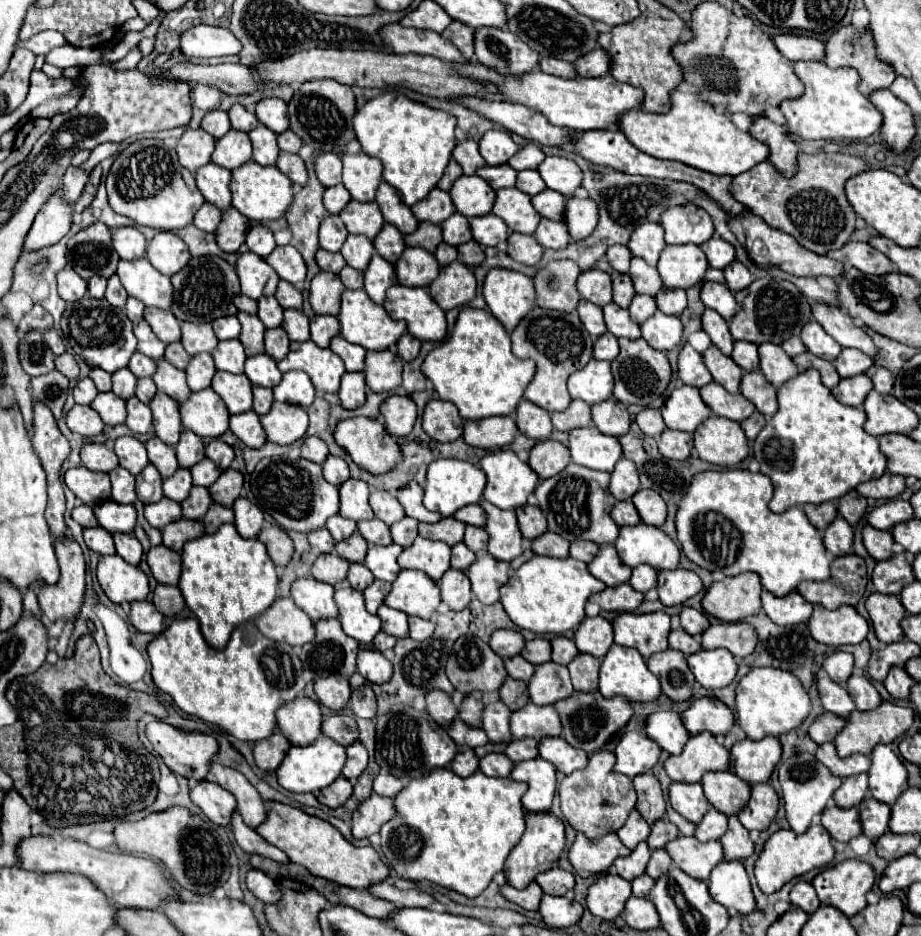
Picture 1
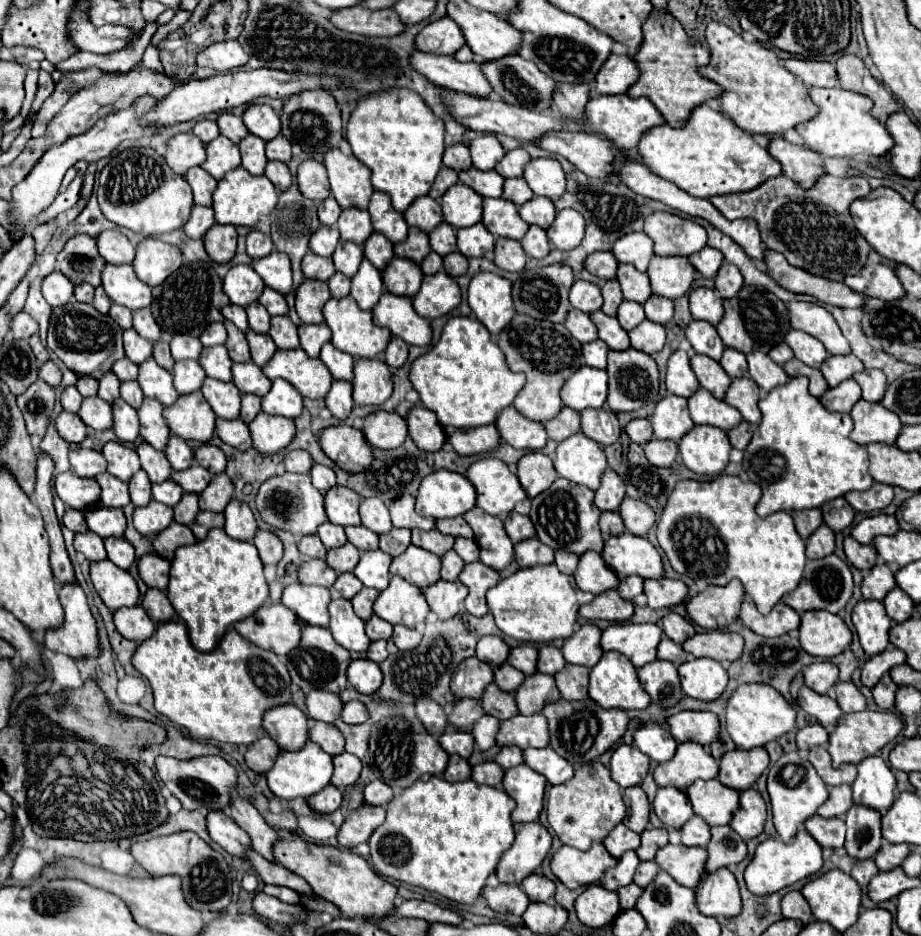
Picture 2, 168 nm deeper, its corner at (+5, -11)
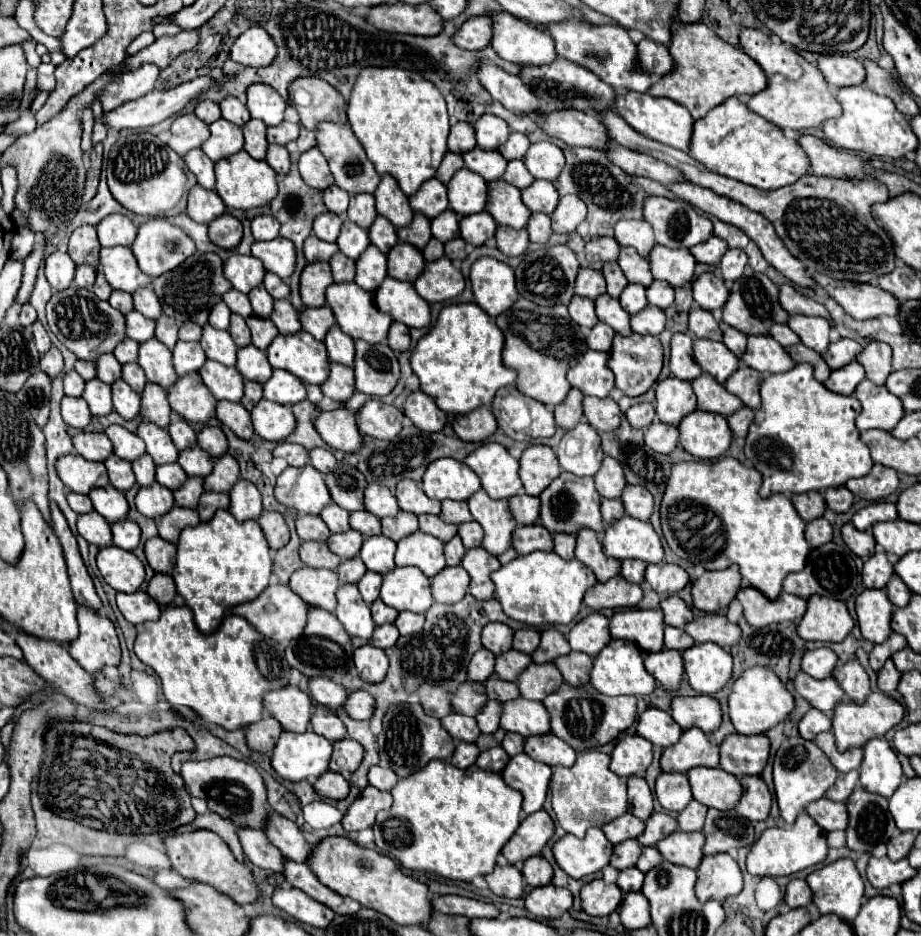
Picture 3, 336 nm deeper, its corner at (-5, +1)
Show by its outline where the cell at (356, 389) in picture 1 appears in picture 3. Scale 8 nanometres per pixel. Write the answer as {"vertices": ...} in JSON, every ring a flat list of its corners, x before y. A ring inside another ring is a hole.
{"vertices":[[330,363,330,377,322,385,322,393,338,403,346,403,354,395,354,389,354,369,340,363]]}

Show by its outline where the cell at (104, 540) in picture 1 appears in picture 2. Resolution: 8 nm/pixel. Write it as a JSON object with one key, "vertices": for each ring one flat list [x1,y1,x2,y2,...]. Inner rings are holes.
{"vertices":[[92,531,78,533,74,537,74,549,78,553,82,553,88,561,102,561,102,559,106,559,104,541,96,533,92,533]]}

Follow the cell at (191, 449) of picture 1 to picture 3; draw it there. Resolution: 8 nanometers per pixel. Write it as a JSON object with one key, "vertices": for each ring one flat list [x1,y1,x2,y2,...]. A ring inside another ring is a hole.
{"vertices":[[176,421,176,423,170,423,170,437,176,445,178,451,184,451,184,449,190,449,190,447,196,447,196,433,194,429,186,423,186,421]]}

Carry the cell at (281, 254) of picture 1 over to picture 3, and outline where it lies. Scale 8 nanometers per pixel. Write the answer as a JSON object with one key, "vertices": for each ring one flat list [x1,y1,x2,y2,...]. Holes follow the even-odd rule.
{"vertices":[[276,237,272,241,256,241,252,245,252,255,264,263,266,271,276,273,284,281,290,279,290,275,294,273,296,249,290,239]]}

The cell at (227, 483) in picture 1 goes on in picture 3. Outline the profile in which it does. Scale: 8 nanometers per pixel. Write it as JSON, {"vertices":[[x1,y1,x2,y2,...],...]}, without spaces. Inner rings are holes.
{"vertices":[[226,453,220,459,216,459,214,471,204,479,204,489,216,493,230,493,238,479,240,479,238,461,230,453]]}

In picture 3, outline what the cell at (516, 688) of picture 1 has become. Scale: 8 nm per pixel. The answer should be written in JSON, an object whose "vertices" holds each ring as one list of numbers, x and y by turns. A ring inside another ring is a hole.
{"vertices":[[490,677,484,685,486,685,488,699,498,699,500,703,504,703,504,701,512,701,520,697,518,685,510,681,502,681,500,677]]}

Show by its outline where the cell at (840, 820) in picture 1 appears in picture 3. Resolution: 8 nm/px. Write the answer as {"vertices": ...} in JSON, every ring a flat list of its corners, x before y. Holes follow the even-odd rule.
{"vertices":[[818,799,808,805,808,815,828,833,836,829,846,829,848,811,844,803,836,803,830,799]]}

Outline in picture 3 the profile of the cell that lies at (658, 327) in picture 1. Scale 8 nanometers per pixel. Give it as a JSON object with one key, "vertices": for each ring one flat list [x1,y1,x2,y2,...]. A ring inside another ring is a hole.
{"vertices":[[648,305,646,309,642,309,640,313,636,313,630,321,632,331,638,335,660,335,666,327,666,315,662,309]]}

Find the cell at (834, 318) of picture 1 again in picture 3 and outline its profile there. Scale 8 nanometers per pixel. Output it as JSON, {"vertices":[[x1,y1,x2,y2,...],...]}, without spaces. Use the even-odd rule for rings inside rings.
{"vertices":[[792,285,780,287,780,301,782,301,782,307,786,311,790,311,790,315,814,315,814,317,824,317,832,323,830,311,824,305,820,305,814,299,798,293]]}

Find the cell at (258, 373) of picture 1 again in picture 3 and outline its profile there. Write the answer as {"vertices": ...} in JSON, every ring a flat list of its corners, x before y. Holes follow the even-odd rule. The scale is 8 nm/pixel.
{"vertices":[[246,345,246,347,238,349,236,369,242,373,244,379,258,381,258,383,266,383,272,375,272,367,266,359,266,353,256,349,254,345]]}

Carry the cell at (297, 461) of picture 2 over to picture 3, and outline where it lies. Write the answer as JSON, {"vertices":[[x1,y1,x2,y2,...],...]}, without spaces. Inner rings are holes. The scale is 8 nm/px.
{"vertices":[[280,443,274,449,274,457,284,457,292,467,302,467,310,461,308,451,298,443]]}

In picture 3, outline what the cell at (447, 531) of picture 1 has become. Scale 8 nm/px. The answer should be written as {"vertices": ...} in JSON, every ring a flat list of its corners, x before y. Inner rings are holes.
{"vertices":[[422,515,420,517,420,531,430,533,430,535,434,535,434,537,438,537,438,539,442,539,446,543,458,533,458,527,446,523,438,515]]}

